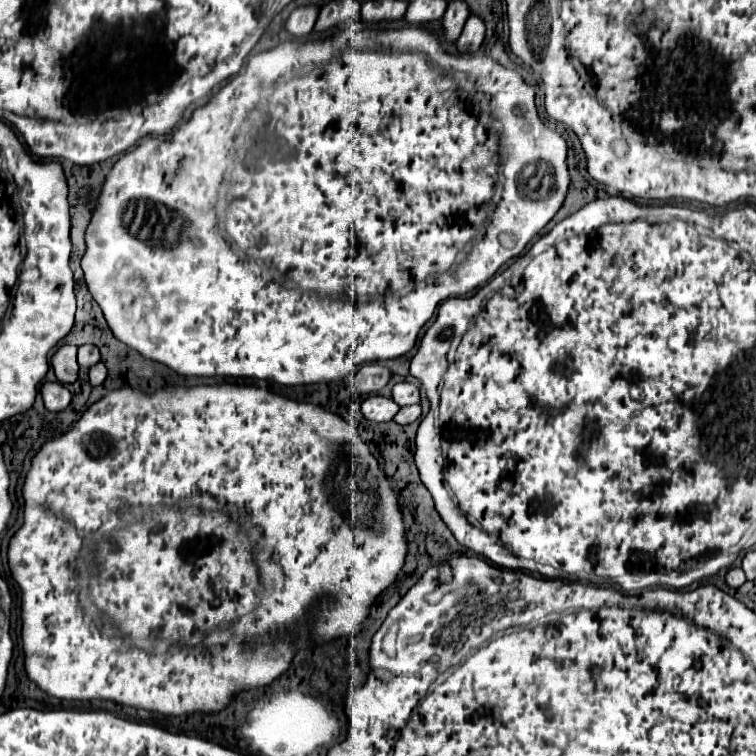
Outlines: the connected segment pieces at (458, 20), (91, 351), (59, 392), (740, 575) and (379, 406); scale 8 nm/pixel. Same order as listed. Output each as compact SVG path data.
M464 1L448 3L448 9L442 17L442 29L444 29L444 37L448 43L454 43L458 39L468 17L470 17L470 11L468 11L468 5Z
M94 345L78 347L78 363L80 367L94 367L100 361L100 351Z
M44 383L40 393L48 411L64 411L70 405L70 391L62 383Z
M732 567L728 573L726 573L726 583L730 585L730 587L740 587L740 585L744 585L746 583L746 575L744 575L744 571L740 569L740 567Z
M370 395L364 399L362 403L362 415L370 421L392 421L392 417L398 413L398 405L388 399L388 397L382 397L382 395Z

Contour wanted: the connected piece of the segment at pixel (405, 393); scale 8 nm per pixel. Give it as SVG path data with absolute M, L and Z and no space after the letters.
M396 383L394 391L392 391L392 399L400 407L406 407L406 405L418 403L420 401L420 393L418 393L418 387L414 383Z

